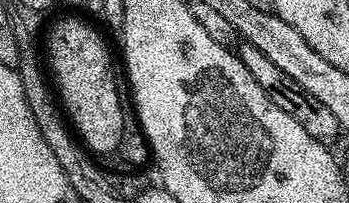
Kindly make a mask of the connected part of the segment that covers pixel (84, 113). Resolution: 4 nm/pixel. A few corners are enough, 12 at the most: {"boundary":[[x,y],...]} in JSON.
{"boundary":[[82,18],[44,38],[61,109],[87,151],[113,155],[124,98]]}

